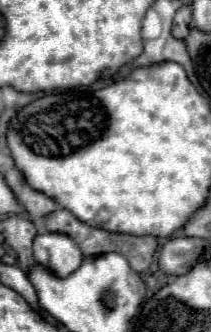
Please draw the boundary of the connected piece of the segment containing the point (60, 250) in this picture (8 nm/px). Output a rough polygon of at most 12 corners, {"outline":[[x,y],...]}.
{"outline":[[61,233],[33,239],[35,261],[57,275],[73,273],[81,249]]}

